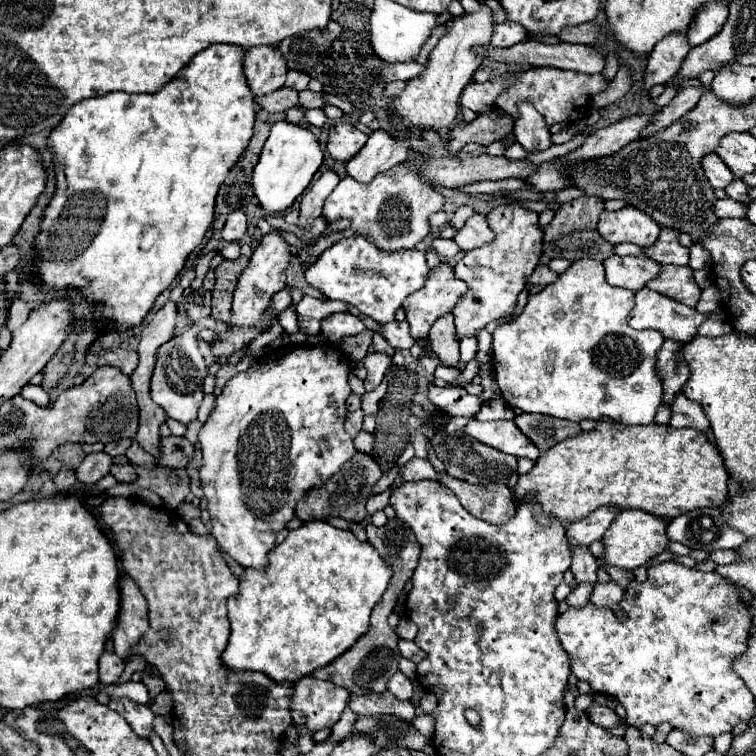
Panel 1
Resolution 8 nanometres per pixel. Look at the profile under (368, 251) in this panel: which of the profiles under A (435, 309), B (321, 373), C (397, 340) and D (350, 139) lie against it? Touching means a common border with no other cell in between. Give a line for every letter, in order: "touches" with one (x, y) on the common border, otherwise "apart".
A: touches (418, 289)
B: apart
C: touches (387, 322)
D: apart

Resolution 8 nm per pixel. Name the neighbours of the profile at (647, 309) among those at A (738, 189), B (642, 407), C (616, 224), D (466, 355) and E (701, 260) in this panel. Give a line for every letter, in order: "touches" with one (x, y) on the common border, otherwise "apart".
A: apart
B: touches (641, 329)
C: apart
D: apart
E: apart

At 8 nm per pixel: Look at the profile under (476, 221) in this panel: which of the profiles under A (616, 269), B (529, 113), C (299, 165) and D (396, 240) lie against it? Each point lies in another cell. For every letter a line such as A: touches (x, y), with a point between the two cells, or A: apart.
A: apart
B: apart
C: apart
D: apart

